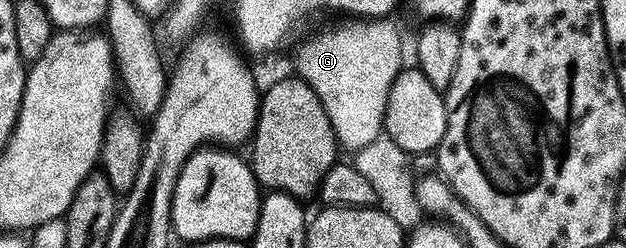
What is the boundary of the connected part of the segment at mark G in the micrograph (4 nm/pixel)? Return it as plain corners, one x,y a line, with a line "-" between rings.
384,17
340,22
344,23
306,40
297,49
295,74
318,93
330,117
337,144
355,153
370,145
385,130
387,97
402,70
400,31

